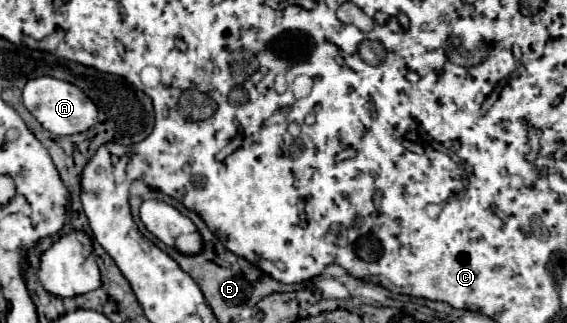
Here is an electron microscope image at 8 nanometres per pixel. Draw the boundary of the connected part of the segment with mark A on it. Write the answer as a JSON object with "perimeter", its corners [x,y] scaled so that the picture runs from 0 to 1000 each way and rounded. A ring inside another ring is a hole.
{"perimeter":[[[99,238],[53,245],[42,263],[39,307],[46,337],[67,368],[67,381],[95,418],[134,418],[155,406],[155,393],[162,393],[162,381],[169,381],[173,368],[173,344],[162,307],[155,307],[155,294],[148,294],[148,282],[131,257],[113,257]]]}

